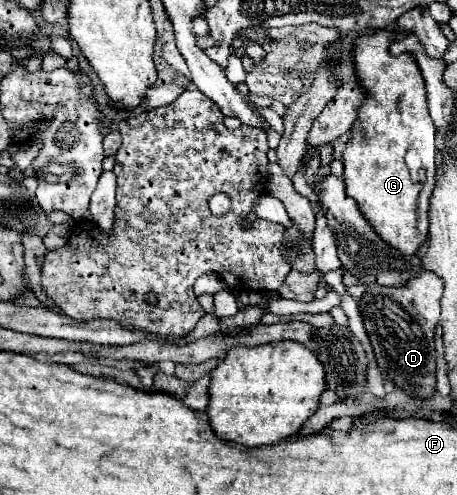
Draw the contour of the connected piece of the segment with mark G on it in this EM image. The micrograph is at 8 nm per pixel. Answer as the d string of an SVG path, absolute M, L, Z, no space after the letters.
M377 30L373 34L361 34L355 40L353 48L353 66L357 70L357 80L365 90L365 100L357 112L357 120L349 130L349 142L343 150L343 164L345 164L345 188L351 198L357 200L363 216L373 224L375 232L393 248L415 254L419 246L427 240L429 232L429 198L435 188L435 124L429 116L427 96L425 96L425 82L421 70L417 68L417 60L403 52L393 56L389 46L401 34L395 30Z

